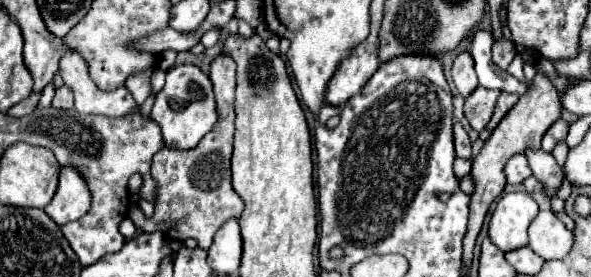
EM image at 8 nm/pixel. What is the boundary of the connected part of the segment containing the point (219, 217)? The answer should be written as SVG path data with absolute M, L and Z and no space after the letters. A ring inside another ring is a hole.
M227 54L215 56L211 62L209 78L213 82L215 100L217 100L217 114L219 120L215 122L211 134L199 142L195 150L171 150L163 148L153 156L151 176L157 182L157 202L153 218L147 218L143 211L135 204L129 211L129 218L133 224L143 232L161 230L171 240L197 240L199 248L207 250L213 242L215 232L231 218L239 218L243 212L243 200L231 188L231 148L233 148L233 98L235 98L235 62Z

